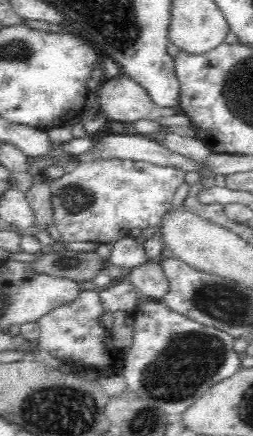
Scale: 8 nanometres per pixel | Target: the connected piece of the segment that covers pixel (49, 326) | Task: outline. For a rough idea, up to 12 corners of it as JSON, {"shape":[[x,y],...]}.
{"shape":[[99,289],[37,321],[57,362],[122,374],[126,353],[101,325]]}

